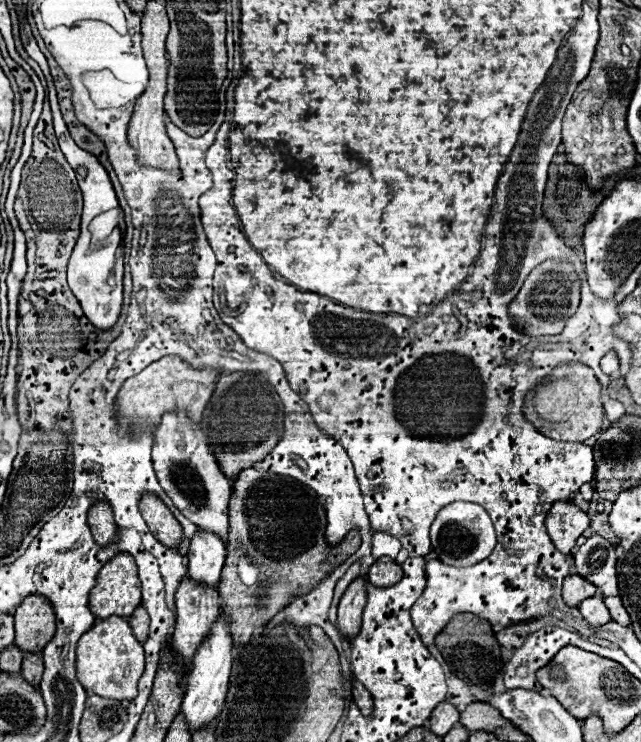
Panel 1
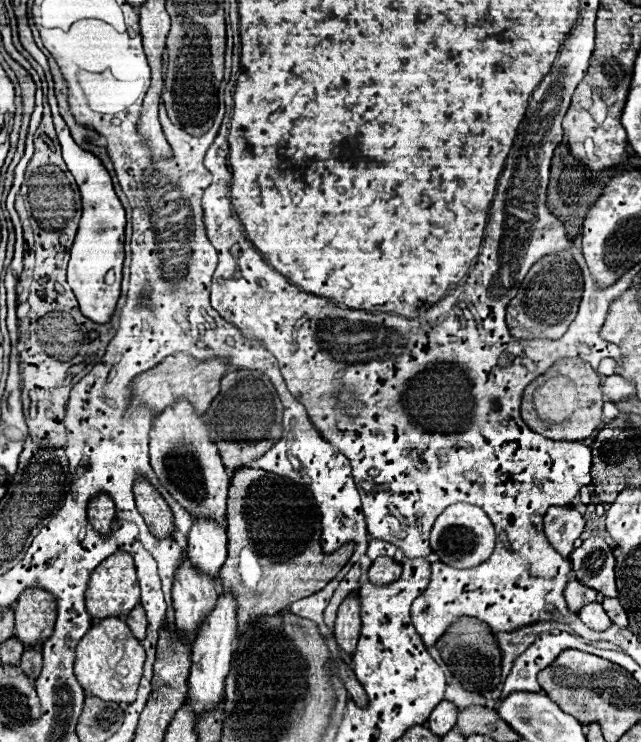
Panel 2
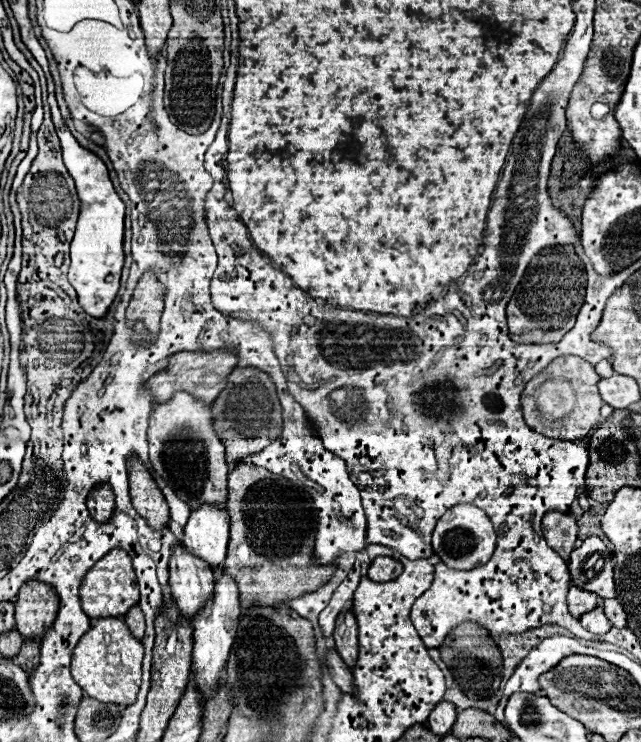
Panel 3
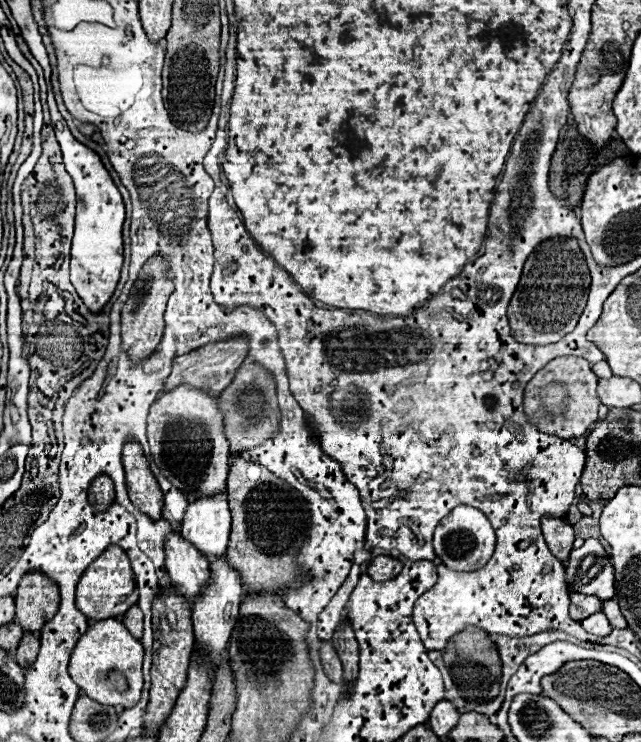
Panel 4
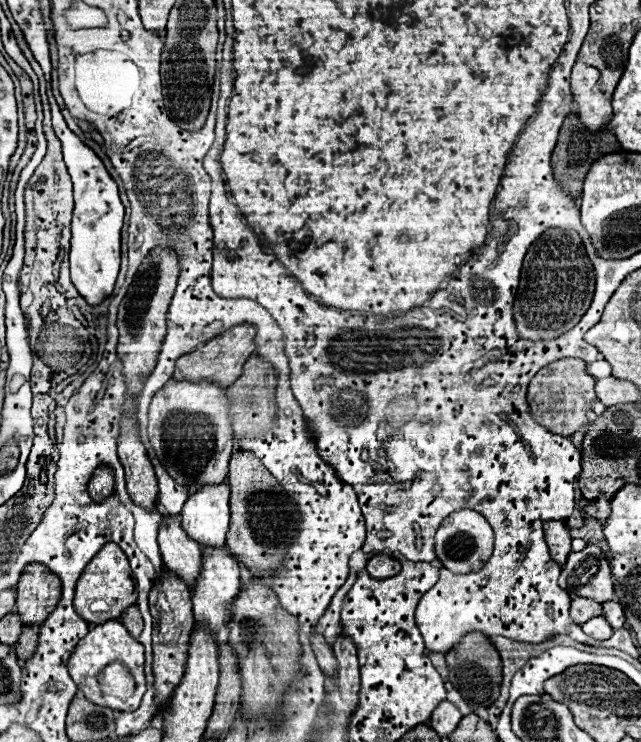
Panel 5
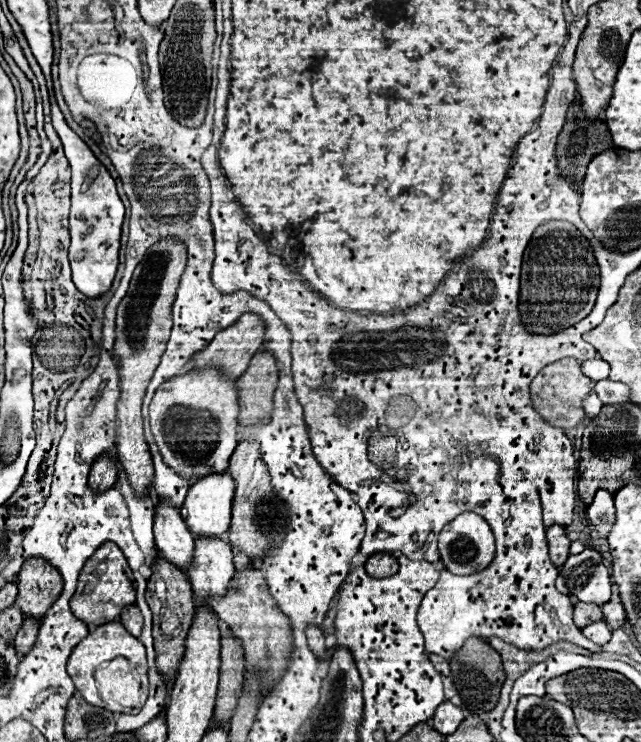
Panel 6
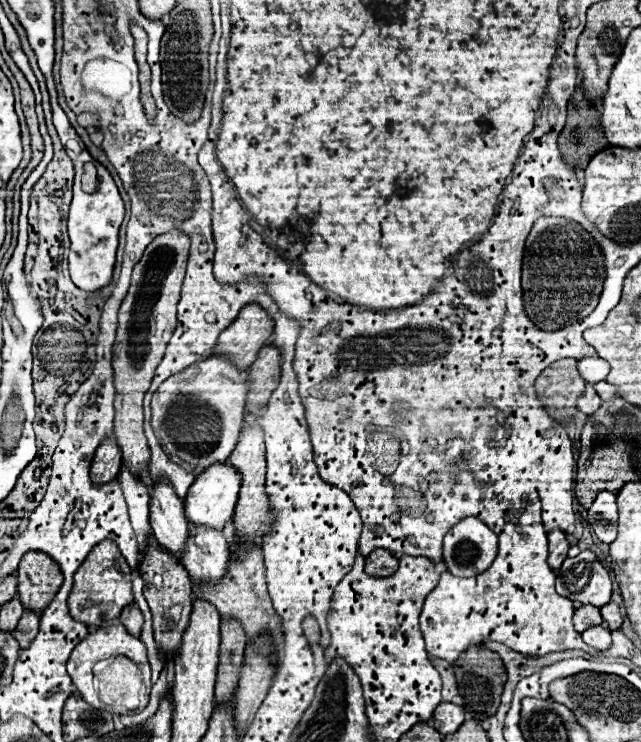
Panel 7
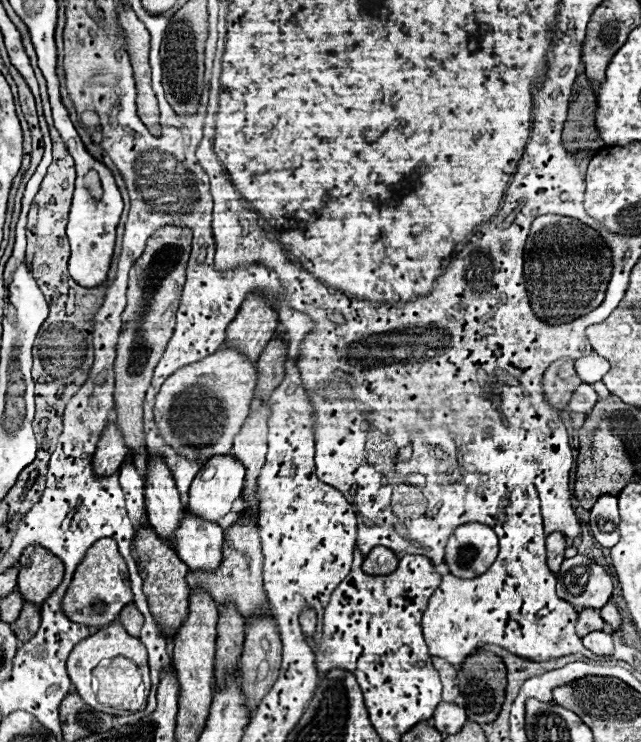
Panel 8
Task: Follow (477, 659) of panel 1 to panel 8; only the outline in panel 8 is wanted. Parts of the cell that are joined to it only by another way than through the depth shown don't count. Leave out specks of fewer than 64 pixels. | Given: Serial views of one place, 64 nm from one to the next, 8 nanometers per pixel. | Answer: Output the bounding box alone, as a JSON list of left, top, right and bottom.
[458,652,506,724]

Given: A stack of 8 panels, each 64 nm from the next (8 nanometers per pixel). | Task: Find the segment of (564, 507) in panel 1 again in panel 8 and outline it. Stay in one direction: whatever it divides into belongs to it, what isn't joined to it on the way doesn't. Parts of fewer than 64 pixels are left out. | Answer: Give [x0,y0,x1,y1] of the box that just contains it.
[546,532,566,572]

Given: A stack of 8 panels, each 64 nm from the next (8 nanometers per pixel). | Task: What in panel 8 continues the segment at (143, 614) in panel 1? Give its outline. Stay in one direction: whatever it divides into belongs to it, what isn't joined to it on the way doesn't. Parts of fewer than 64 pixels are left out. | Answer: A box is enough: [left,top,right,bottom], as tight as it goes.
[118,604,144,636]

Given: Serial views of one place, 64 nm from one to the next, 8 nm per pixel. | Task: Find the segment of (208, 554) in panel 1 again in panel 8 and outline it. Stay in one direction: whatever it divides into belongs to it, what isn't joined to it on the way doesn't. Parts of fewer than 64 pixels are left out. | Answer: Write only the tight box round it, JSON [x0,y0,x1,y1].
[188,454,244,522]

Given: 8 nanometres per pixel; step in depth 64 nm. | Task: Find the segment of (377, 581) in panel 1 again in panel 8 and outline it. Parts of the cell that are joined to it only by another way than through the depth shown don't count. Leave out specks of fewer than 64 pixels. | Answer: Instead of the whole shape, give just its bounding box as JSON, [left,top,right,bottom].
[362,546,398,576]

